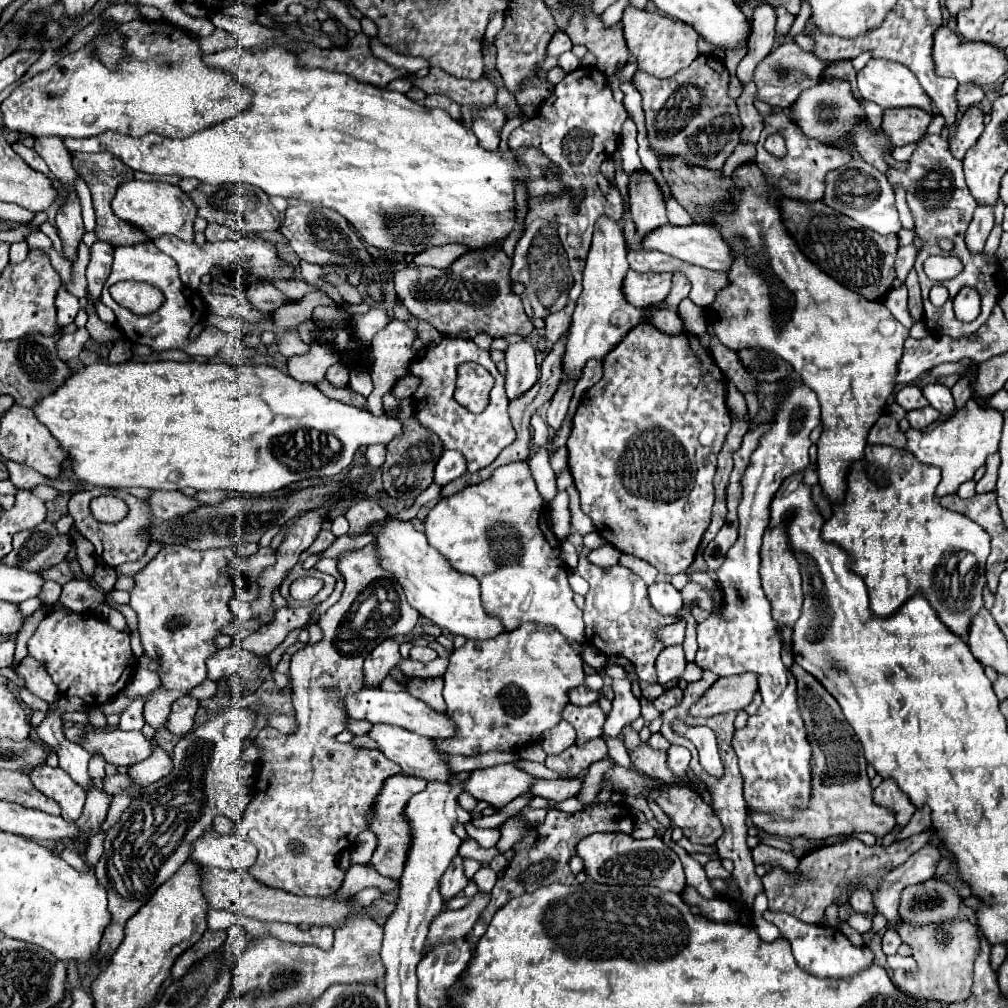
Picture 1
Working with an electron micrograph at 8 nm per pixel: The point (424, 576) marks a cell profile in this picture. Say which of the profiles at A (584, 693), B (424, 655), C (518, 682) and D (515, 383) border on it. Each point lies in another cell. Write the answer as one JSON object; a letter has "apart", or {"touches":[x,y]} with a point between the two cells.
{"A":"apart","B":"apart","C":{"touches":[487,639]},"D":"apart"}

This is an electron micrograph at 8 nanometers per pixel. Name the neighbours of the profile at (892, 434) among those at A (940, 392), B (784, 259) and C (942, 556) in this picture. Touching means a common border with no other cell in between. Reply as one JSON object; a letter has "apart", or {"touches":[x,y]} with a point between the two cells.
{"A":"apart","B":{"touches":[871,427]},"C":{"touches":[887,446]}}

